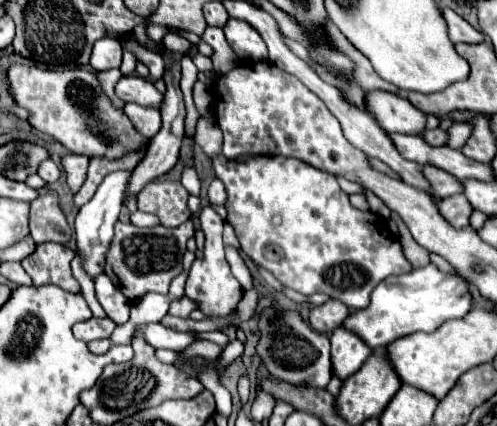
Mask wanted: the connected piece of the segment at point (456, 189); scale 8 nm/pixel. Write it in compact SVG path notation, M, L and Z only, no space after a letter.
M424 166L424 176L430 180L432 186L432 194L446 198L452 194L460 194L464 186L460 186L460 180L450 176L448 172L436 168L436 166Z

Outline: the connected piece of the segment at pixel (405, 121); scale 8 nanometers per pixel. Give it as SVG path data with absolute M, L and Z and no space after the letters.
M368 90L364 104L378 124L388 132L420 134L426 126L426 116L416 110L416 106L412 106L412 102L408 102L408 98L402 94Z

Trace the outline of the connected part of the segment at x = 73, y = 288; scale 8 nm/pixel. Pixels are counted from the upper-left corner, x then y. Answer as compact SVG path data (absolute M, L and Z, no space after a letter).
M46 242L38 244L36 250L22 260L22 266L36 286L56 284L68 292L80 292L80 286L70 270L72 258L74 250L66 248L64 244Z

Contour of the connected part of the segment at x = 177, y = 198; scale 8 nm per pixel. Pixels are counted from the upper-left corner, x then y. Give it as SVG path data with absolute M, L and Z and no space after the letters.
M152 180L142 192L136 196L138 210L158 214L164 226L180 226L190 218L190 210L186 206L188 192L180 182L170 180Z

